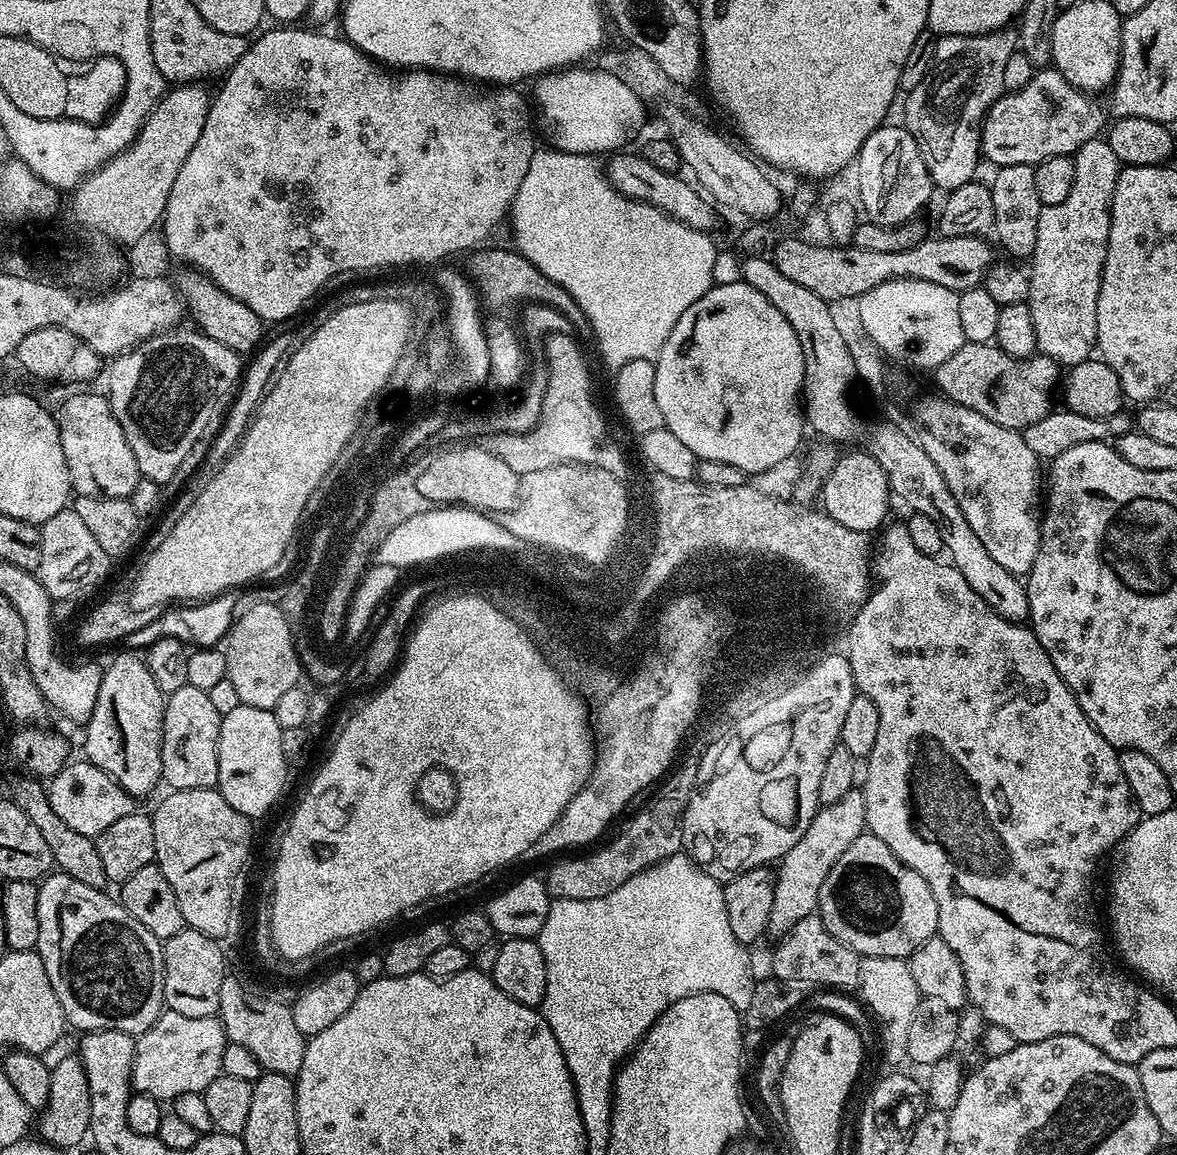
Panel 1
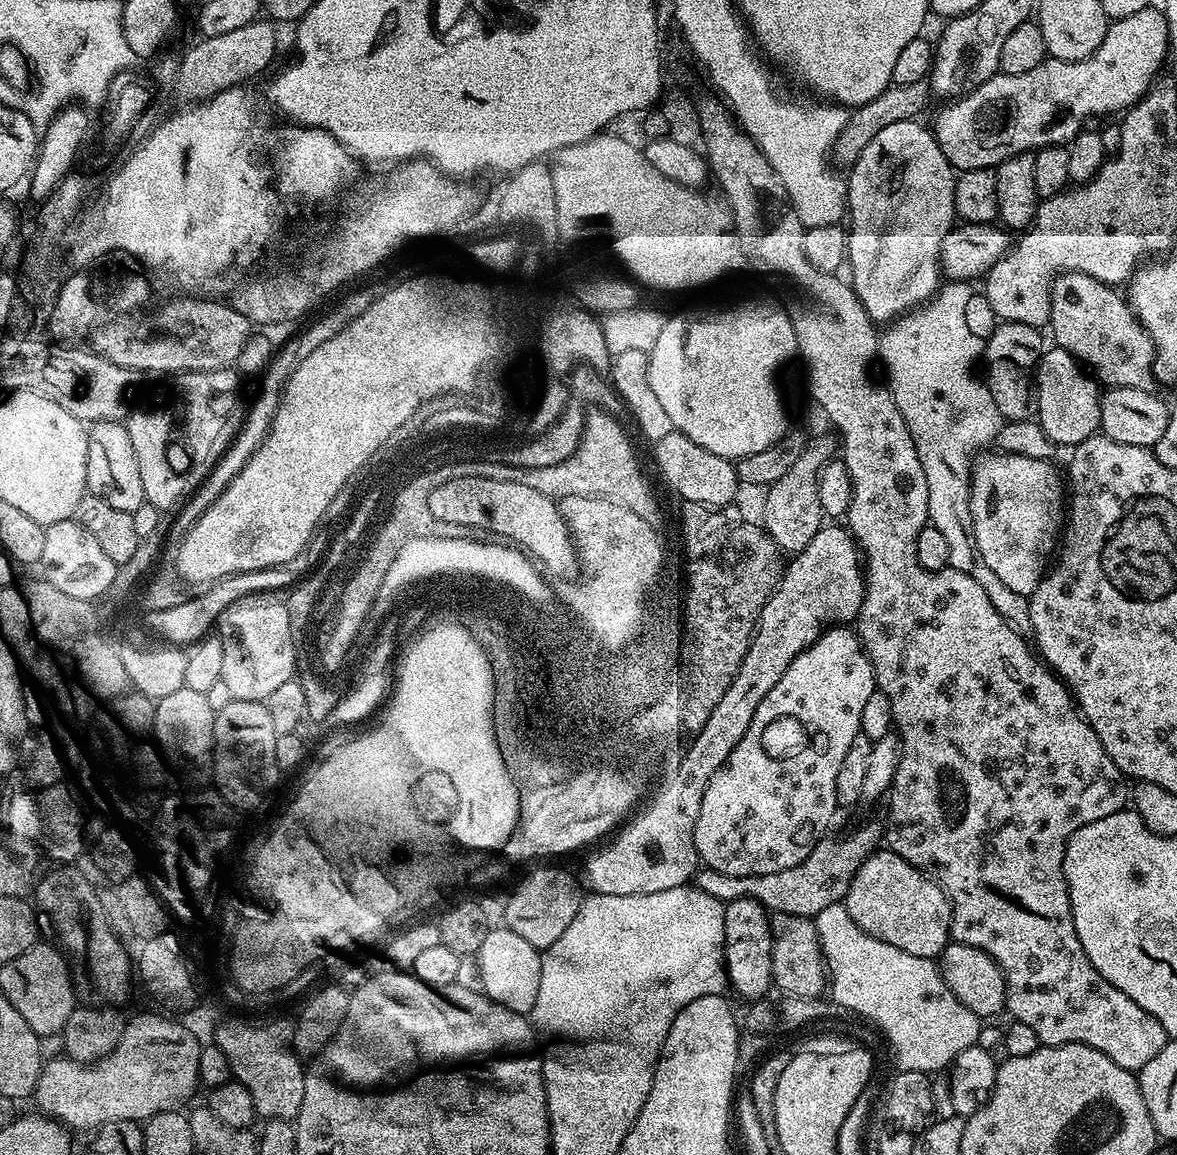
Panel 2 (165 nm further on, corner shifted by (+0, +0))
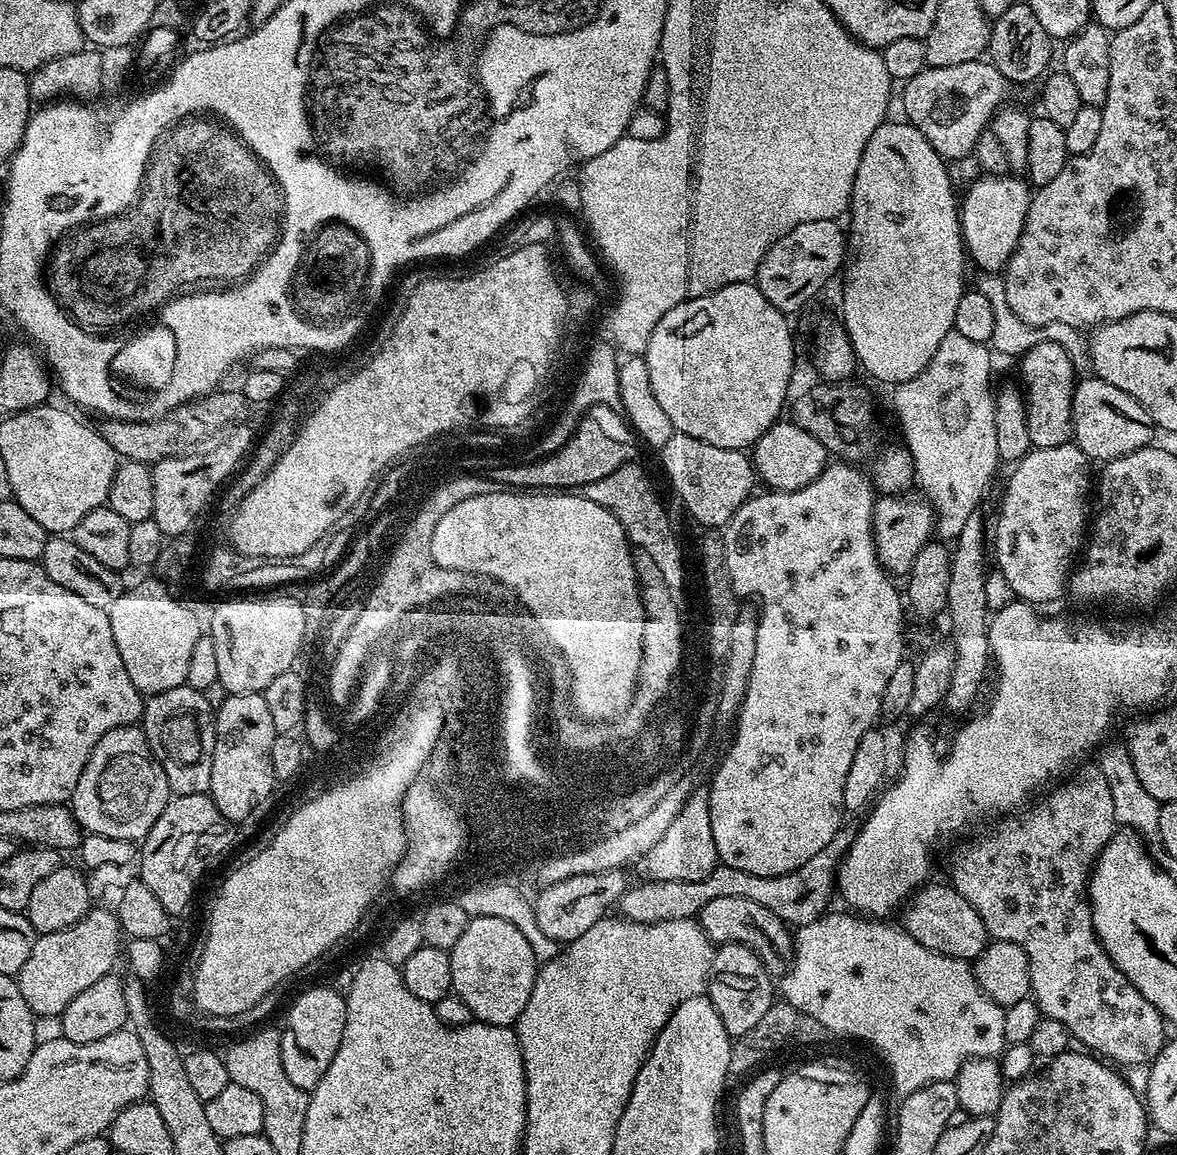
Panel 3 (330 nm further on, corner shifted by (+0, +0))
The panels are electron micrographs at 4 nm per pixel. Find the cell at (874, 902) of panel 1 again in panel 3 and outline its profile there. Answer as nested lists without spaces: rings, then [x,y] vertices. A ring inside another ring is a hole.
[[[947,883],[923,885],[903,905],[904,921],[902,927],[909,932],[922,946],[934,950],[938,954],[946,954],[950,958],[974,962],[984,953],[984,948],[990,942],[990,937],[982,918],[978,918],[978,910],[955,892]]]

